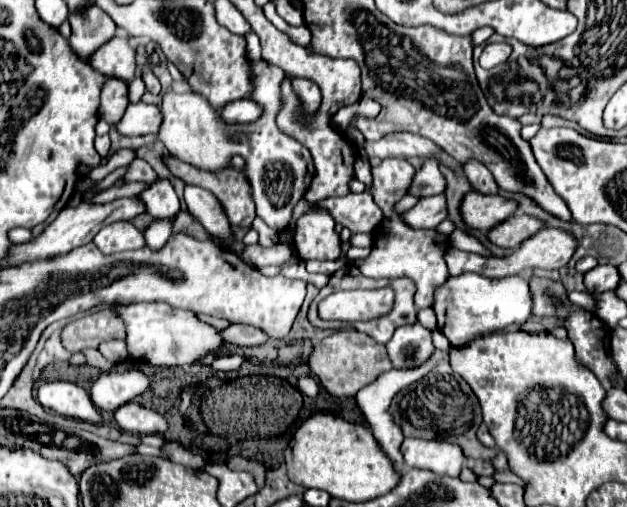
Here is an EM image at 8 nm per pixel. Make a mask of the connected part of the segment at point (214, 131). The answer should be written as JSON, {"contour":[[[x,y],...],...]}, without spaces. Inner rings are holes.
{"contour":[[[252,62],[252,72],[256,80],[256,90],[250,96],[264,108],[264,116],[260,120],[252,124],[226,124],[218,118],[218,112],[208,106],[200,94],[192,90],[176,94],[170,90],[164,94],[160,106],[164,114],[160,140],[166,144],[172,156],[200,166],[202,170],[226,168],[234,154],[242,154],[242,158],[246,160],[246,176],[250,178],[254,190],[256,214],[270,228],[282,232],[290,222],[292,208],[306,194],[312,182],[314,164],[310,150],[296,138],[284,134],[276,124],[276,116],[282,108],[280,84],[284,80],[284,70],[268,62]]]}

